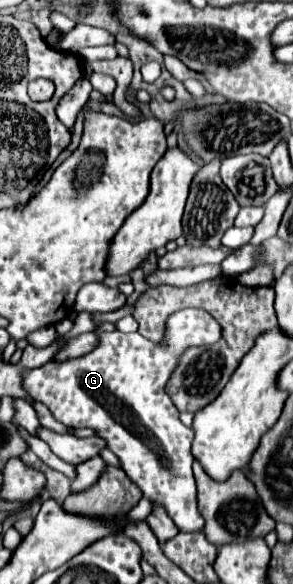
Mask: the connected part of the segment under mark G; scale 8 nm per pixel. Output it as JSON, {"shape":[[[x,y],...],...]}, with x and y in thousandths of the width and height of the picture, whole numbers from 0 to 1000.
{"shape":[[[638,526],[618,533],[597,533],[570,543],[563,553],[563,577],[549,587],[522,587],[474,570],[352,570],[338,567],[338,591],[304,601],[297,608],[276,608],[270,615],[229,615],[229,618],[167,618],[126,632],[78,635],[78,666],[119,683],[154,690],[181,714],[235,731],[311,731],[331,738],[338,748],[365,755],[365,765],[413,786],[420,807],[440,813],[440,820],[488,841],[488,851],[529,858],[536,865],[563,868],[590,896],[611,902],[611,909],[686,909],[693,906],[693,885],[672,875],[672,851],[666,851],[666,820],[659,820],[659,779],[652,779],[652,759],[659,759],[659,735],[631,731],[611,721],[611,704],[563,673],[563,659],[584,649],[597,628],[611,625],[611,615],[638,594],[679,594],[679,591],[727,591],[754,580],[761,563],[727,546],[727,539],[706,539],[706,533],[672,526]]]}

